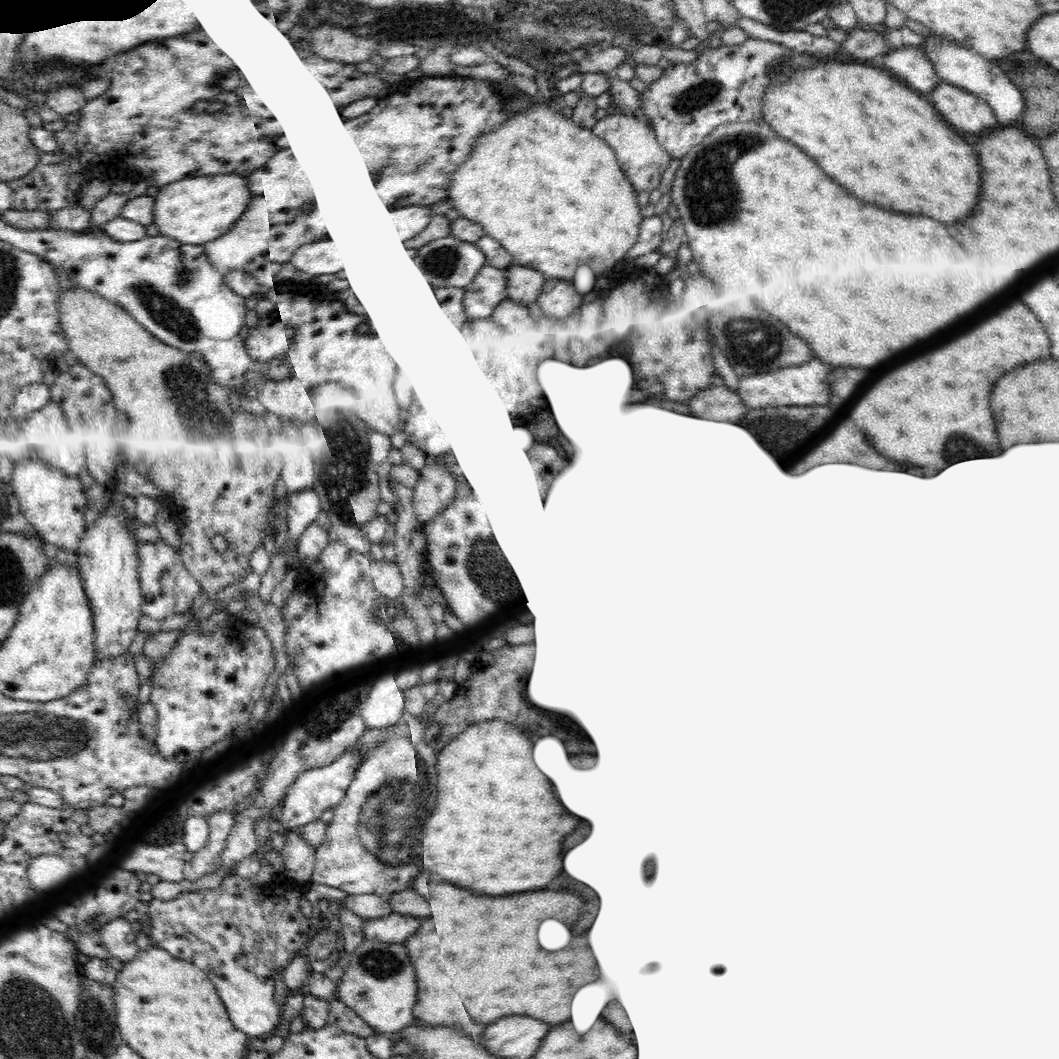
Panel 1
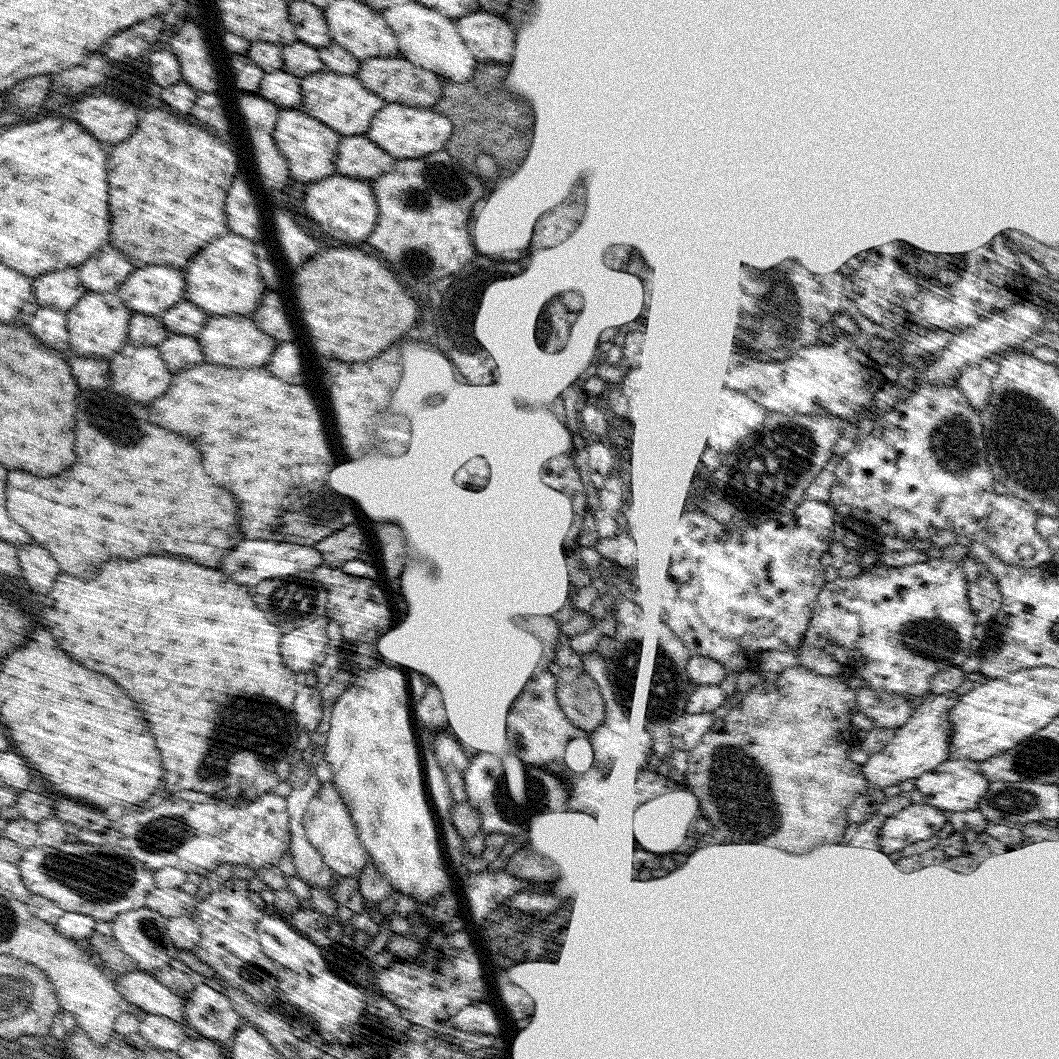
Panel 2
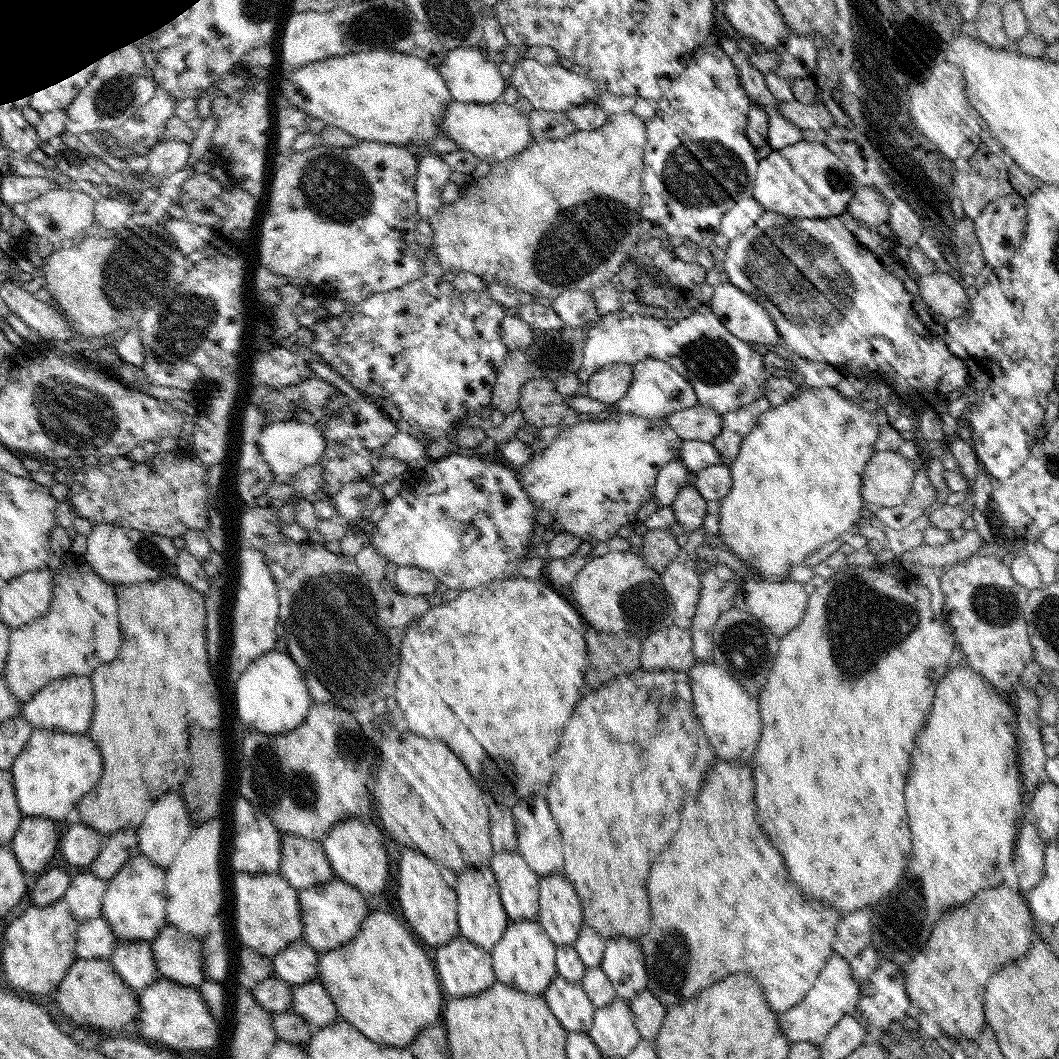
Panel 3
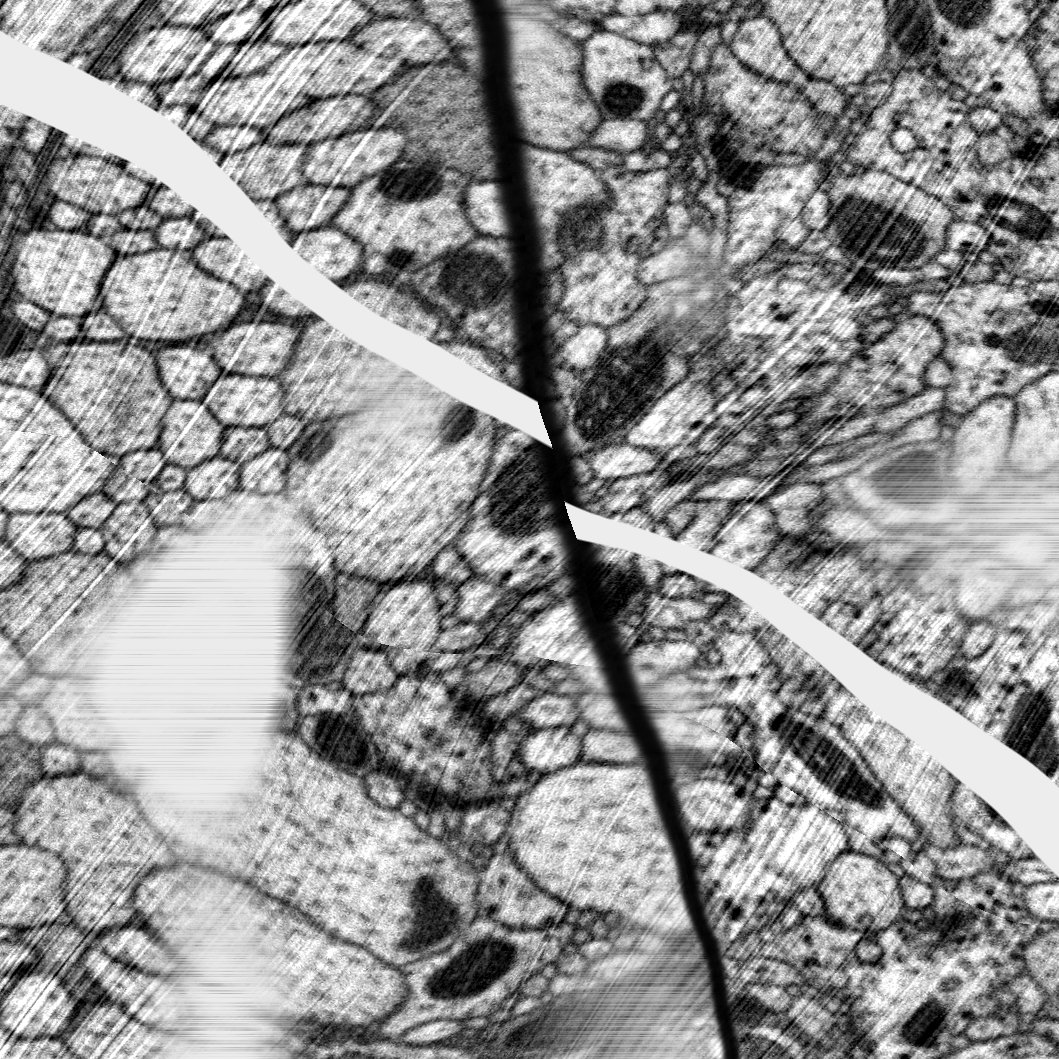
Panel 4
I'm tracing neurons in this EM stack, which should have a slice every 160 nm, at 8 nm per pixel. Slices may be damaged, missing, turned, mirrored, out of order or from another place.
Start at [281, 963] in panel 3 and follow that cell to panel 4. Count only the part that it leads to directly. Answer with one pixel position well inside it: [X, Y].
[177, 233]

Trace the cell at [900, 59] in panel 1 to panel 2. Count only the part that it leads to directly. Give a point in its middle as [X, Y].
[0, 768]

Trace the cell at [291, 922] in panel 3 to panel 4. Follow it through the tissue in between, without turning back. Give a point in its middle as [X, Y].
[264, 171]

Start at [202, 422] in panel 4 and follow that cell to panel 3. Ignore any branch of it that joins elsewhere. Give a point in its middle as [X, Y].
[526, 960]

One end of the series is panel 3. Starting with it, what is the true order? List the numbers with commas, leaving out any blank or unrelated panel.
3, 2, 1, 4

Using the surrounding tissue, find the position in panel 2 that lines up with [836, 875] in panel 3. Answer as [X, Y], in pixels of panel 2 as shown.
[83, 579]

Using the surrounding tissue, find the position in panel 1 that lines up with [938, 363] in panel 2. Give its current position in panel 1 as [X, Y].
[236, 845]

